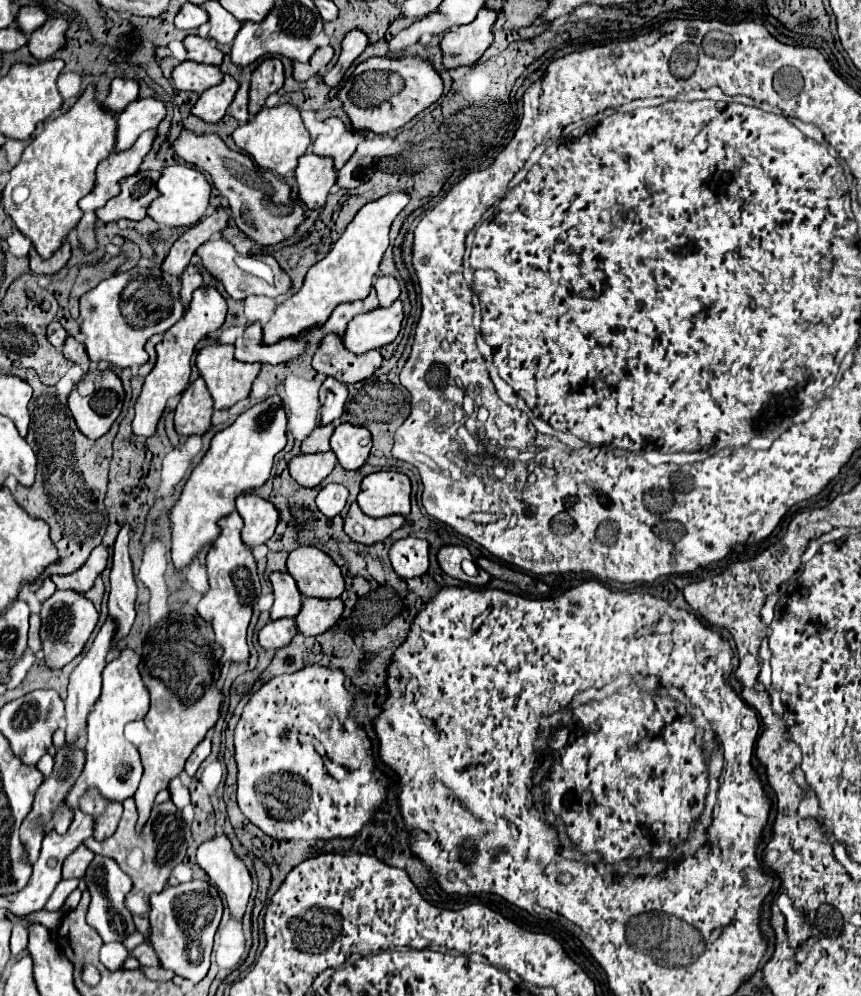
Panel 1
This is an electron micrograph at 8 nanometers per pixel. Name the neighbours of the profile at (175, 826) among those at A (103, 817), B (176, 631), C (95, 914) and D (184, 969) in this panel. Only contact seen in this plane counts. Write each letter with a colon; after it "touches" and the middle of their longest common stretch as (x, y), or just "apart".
A: touches (110, 835)
B: touches (142, 826)
C: touches (128, 891)
D: touches (149, 907)

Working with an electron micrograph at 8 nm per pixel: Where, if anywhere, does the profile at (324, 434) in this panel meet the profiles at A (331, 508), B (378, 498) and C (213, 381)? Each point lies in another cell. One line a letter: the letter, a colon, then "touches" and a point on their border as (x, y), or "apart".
A: apart
B: apart
C: apart

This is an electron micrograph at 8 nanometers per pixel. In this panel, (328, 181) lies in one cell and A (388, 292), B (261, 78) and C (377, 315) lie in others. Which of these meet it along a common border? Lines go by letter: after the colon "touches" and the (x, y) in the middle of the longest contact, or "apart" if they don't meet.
A: apart
B: apart
C: apart

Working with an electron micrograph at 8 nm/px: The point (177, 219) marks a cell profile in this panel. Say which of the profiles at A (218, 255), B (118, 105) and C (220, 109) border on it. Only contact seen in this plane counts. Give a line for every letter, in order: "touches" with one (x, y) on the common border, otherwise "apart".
A: apart
B: apart
C: apart

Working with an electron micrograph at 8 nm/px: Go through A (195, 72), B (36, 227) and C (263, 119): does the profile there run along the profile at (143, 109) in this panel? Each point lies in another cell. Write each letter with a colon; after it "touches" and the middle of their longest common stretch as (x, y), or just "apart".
A: apart
B: touches (116, 132)
C: apart

